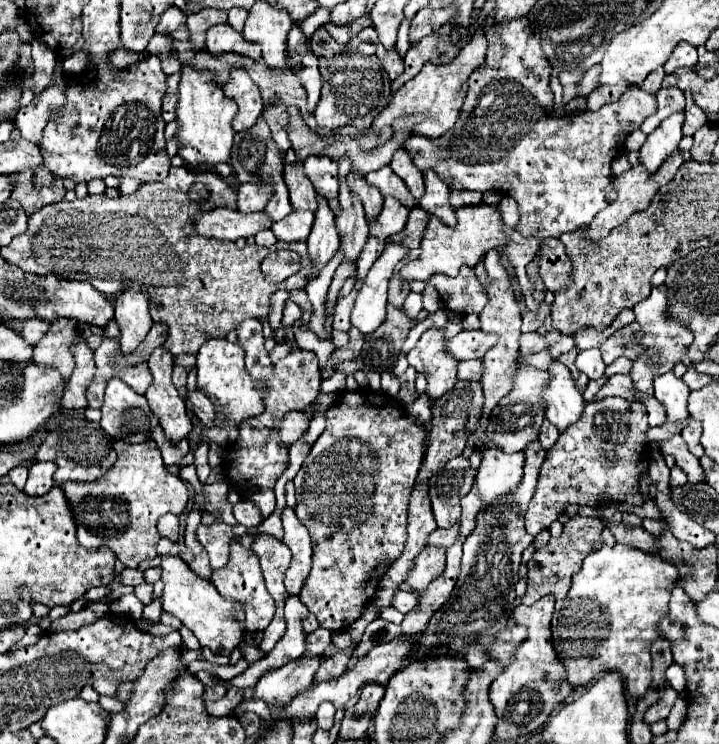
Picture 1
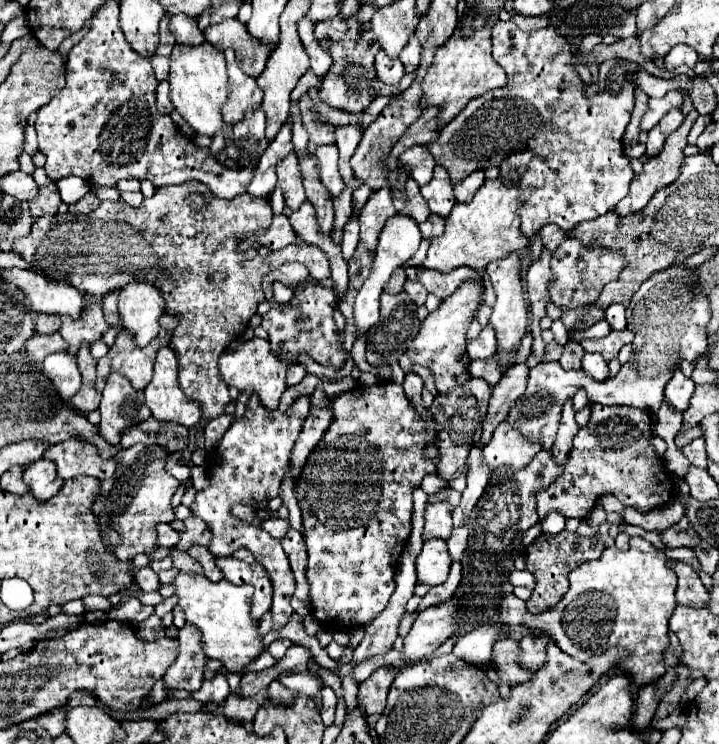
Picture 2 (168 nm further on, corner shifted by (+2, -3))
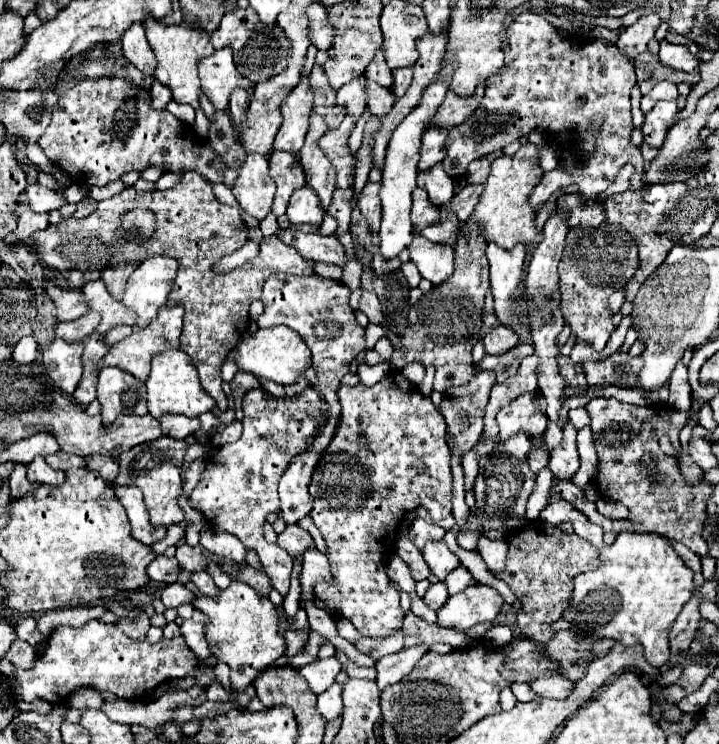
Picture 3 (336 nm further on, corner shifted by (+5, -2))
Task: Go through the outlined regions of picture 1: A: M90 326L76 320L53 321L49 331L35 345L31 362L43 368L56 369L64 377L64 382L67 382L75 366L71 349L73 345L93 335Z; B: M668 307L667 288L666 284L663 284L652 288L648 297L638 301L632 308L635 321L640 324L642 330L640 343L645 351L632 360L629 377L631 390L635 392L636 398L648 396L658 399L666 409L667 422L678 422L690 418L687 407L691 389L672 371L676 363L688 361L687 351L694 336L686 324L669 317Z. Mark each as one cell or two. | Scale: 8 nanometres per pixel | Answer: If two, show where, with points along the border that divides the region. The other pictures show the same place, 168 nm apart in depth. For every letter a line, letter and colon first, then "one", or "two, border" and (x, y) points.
A: one
B: two, border (671, 371), (661, 373), (653, 380), (653, 396)

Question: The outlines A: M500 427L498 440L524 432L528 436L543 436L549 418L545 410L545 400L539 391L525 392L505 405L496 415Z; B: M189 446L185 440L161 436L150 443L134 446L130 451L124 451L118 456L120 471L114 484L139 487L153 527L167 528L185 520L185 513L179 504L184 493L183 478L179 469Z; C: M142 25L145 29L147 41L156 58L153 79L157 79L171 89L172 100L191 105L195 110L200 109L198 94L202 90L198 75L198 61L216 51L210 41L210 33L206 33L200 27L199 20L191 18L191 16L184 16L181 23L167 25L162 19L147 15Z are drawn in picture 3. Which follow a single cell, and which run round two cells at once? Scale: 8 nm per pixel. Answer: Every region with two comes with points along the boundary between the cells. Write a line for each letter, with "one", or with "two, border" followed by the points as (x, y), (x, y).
A: one
B: one
C: one

